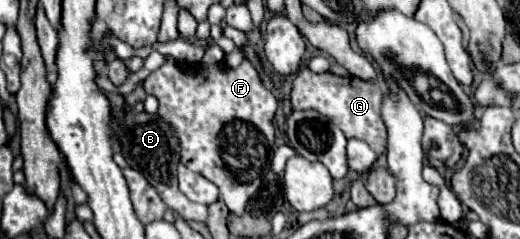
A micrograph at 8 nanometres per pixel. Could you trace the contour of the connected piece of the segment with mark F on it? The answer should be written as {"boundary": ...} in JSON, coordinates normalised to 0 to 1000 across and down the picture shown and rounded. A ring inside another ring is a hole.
{"boundary":[[[315,234],[319,259],[296,293],[277,343],[281,393],[304,410],[308,452],[304,485],[335,536],[335,561],[346,594],[346,653],[358,703],[388,728],[404,762],[412,762],[423,795],[423,837],[438,862],[446,895],[465,895],[481,820],[500,787],[504,736],[519,711],[519,661],[527,644],[527,519],[523,494],[531,477],[535,427],[519,368],[508,360],[496,285],[469,243],[458,285],[438,285],[431,259],[423,268],[342,268],[338,243]]]}

